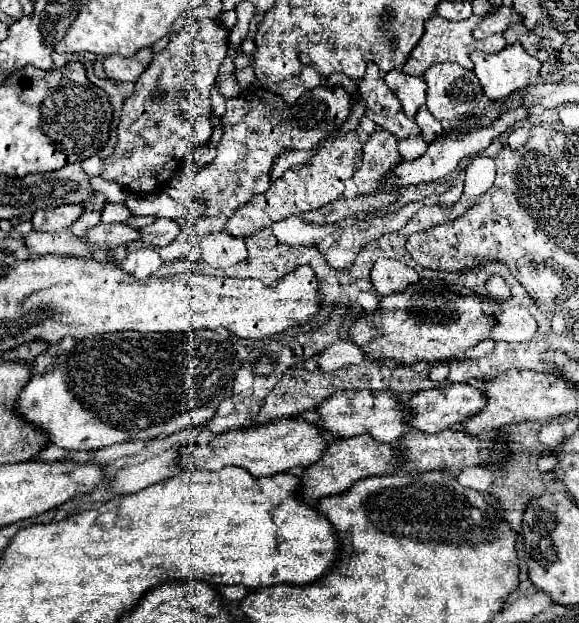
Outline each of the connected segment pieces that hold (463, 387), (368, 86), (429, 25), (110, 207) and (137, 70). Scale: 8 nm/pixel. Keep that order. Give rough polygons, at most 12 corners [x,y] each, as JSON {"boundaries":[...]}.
{"boundaries":[[[468,382],[416,392],[414,428],[458,430],[484,408],[484,392]],[[368,64],[358,82],[372,112],[396,116],[400,100],[384,84],[376,64]],[[434,14],[402,66],[422,76],[432,64],[470,68],[472,32],[484,16],[462,22]],[[106,204],[102,222],[126,222],[132,214],[124,204]],[[154,50],[132,58],[106,56],[108,78],[134,82],[148,68]]]}

